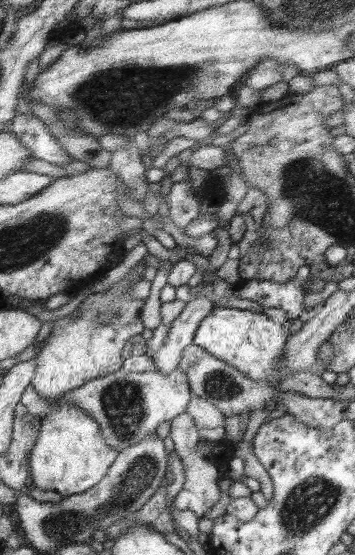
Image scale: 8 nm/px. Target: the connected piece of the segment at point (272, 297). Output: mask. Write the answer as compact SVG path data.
M303 265L298 273L285 282L257 282L246 280L238 284L239 298L248 298L263 307L285 310L289 323L301 318L307 310L303 309L303 298L307 295L305 282L311 278L309 266Z

